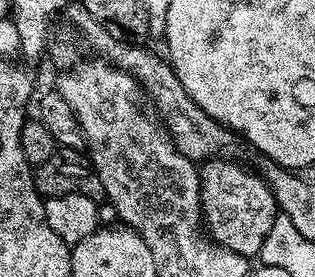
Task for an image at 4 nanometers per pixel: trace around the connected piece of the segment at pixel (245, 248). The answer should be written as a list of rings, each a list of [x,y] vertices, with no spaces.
[[[215,157],[201,168],[202,217],[209,238],[219,247],[247,257],[257,256],[276,214],[273,194],[257,170],[249,171],[227,157]]]

